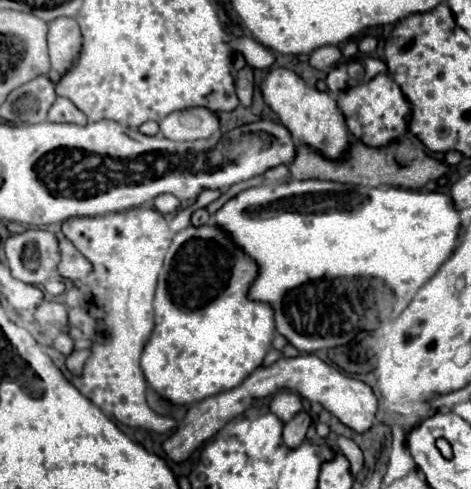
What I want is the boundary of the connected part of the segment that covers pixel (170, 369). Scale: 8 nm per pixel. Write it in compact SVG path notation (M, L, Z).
M190 225L174 235L164 257L154 297L156 327L142 353L142 371L150 387L172 403L186 405L234 389L262 365L268 349L272 347L276 331L272 305L248 299L248 289L258 275L258 265L246 255L244 249L240 249L238 259L238 249L240 247L234 239L218 225Z

